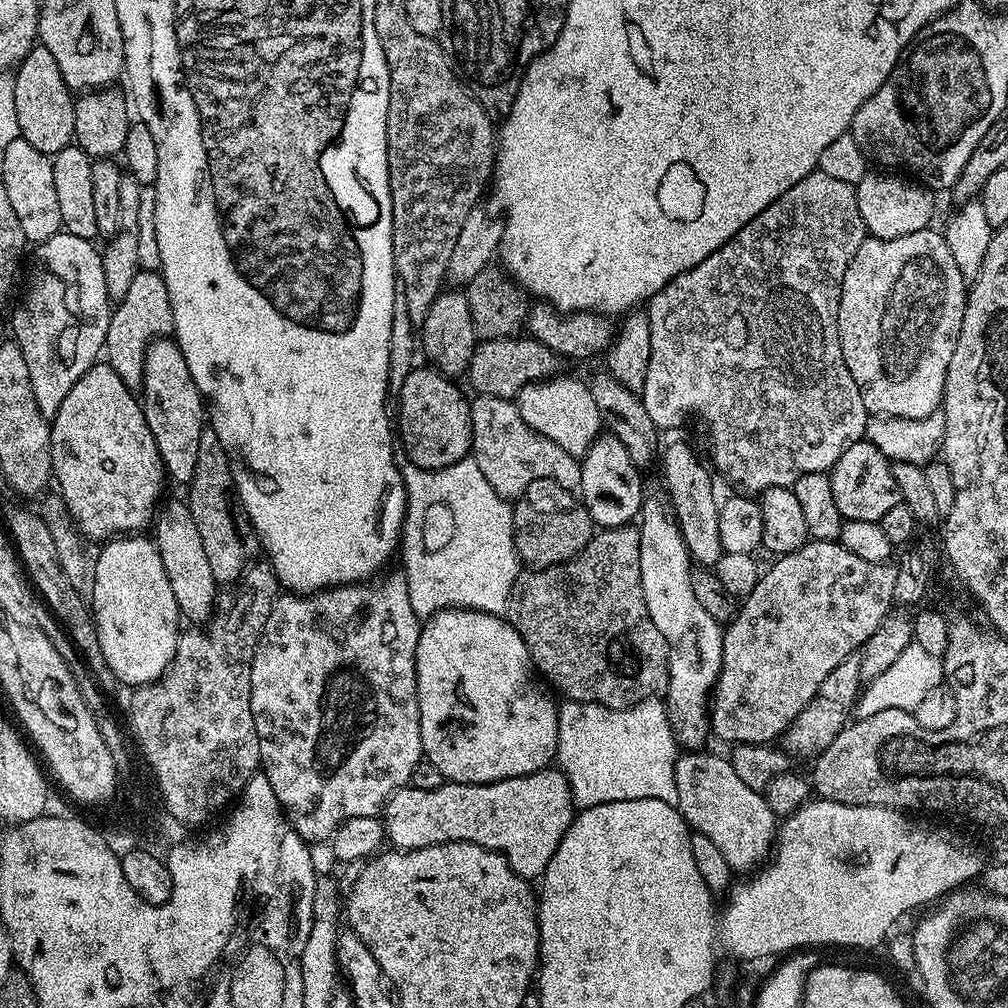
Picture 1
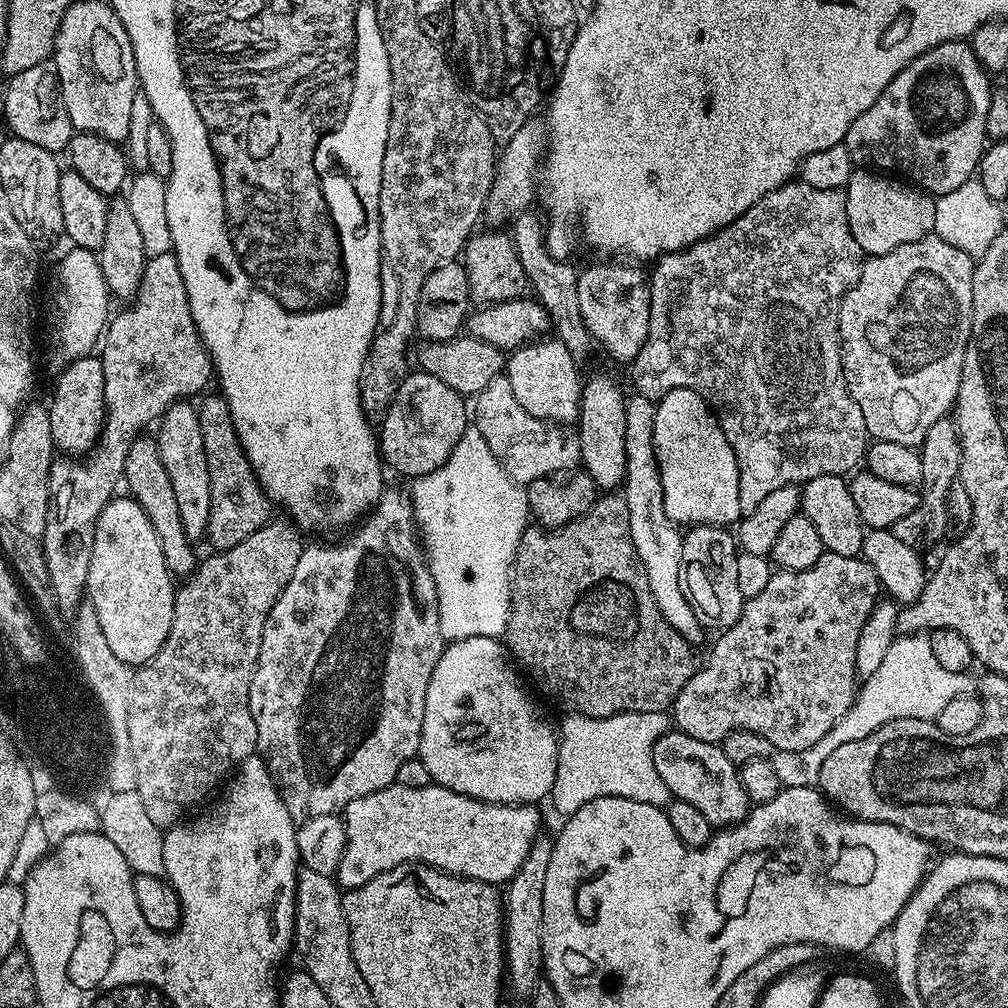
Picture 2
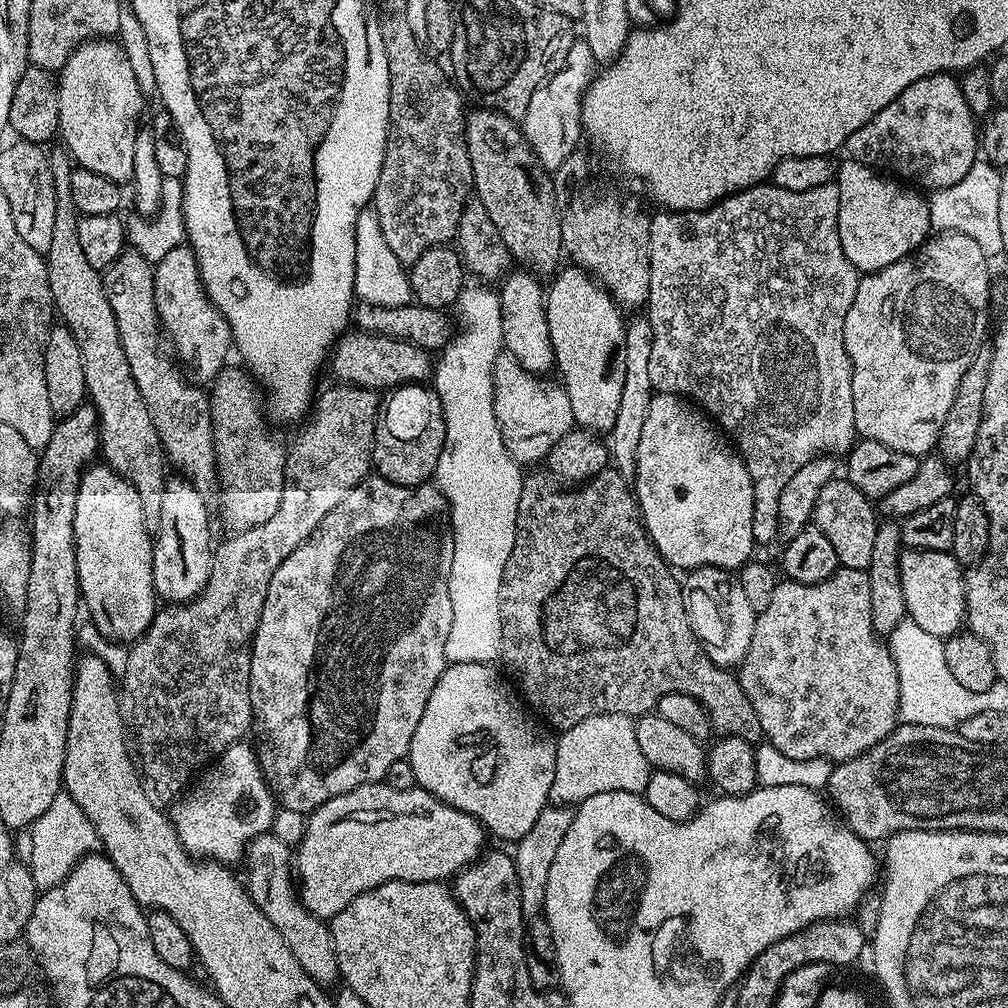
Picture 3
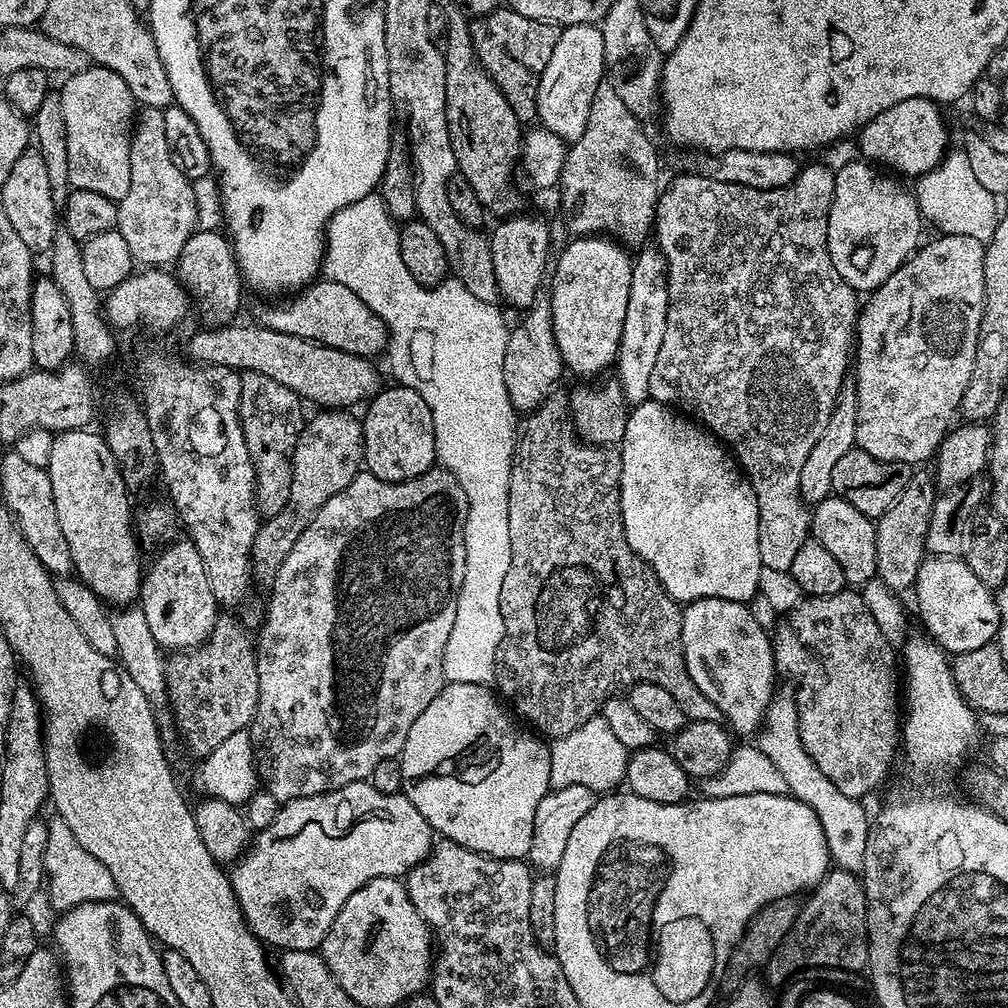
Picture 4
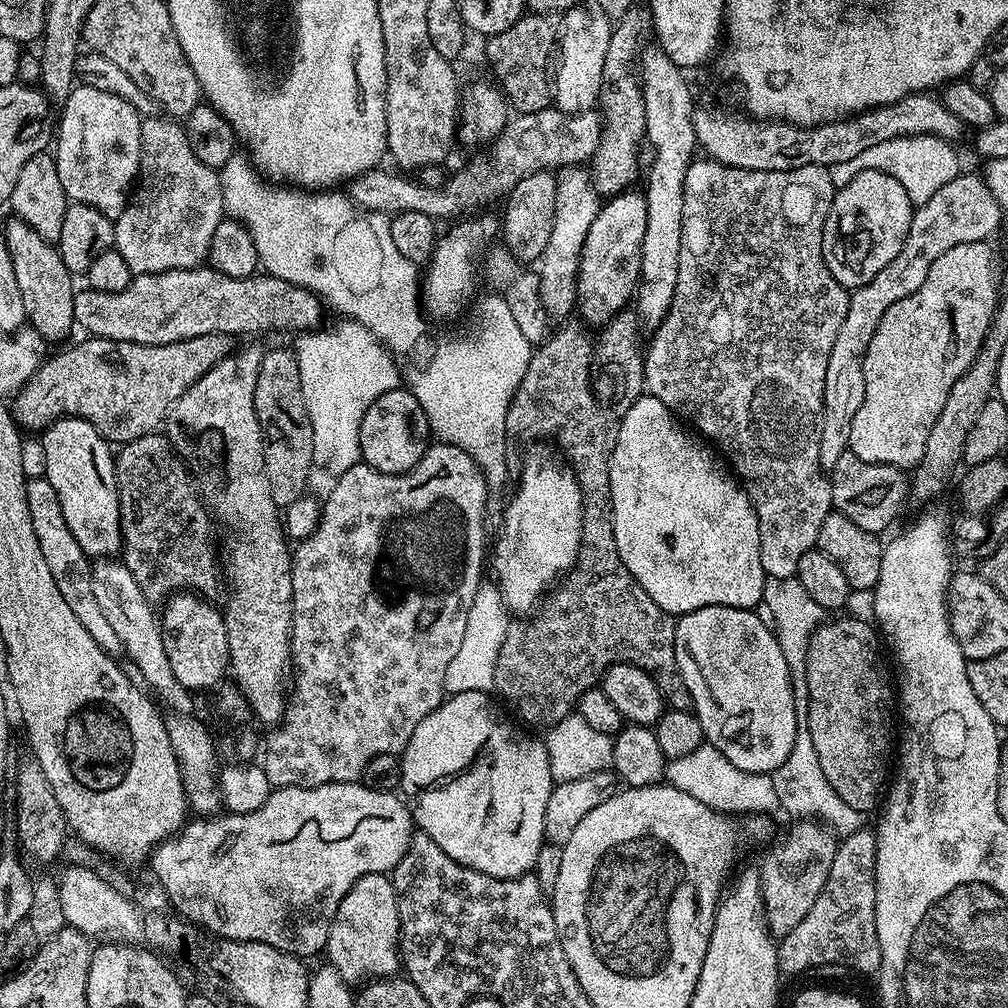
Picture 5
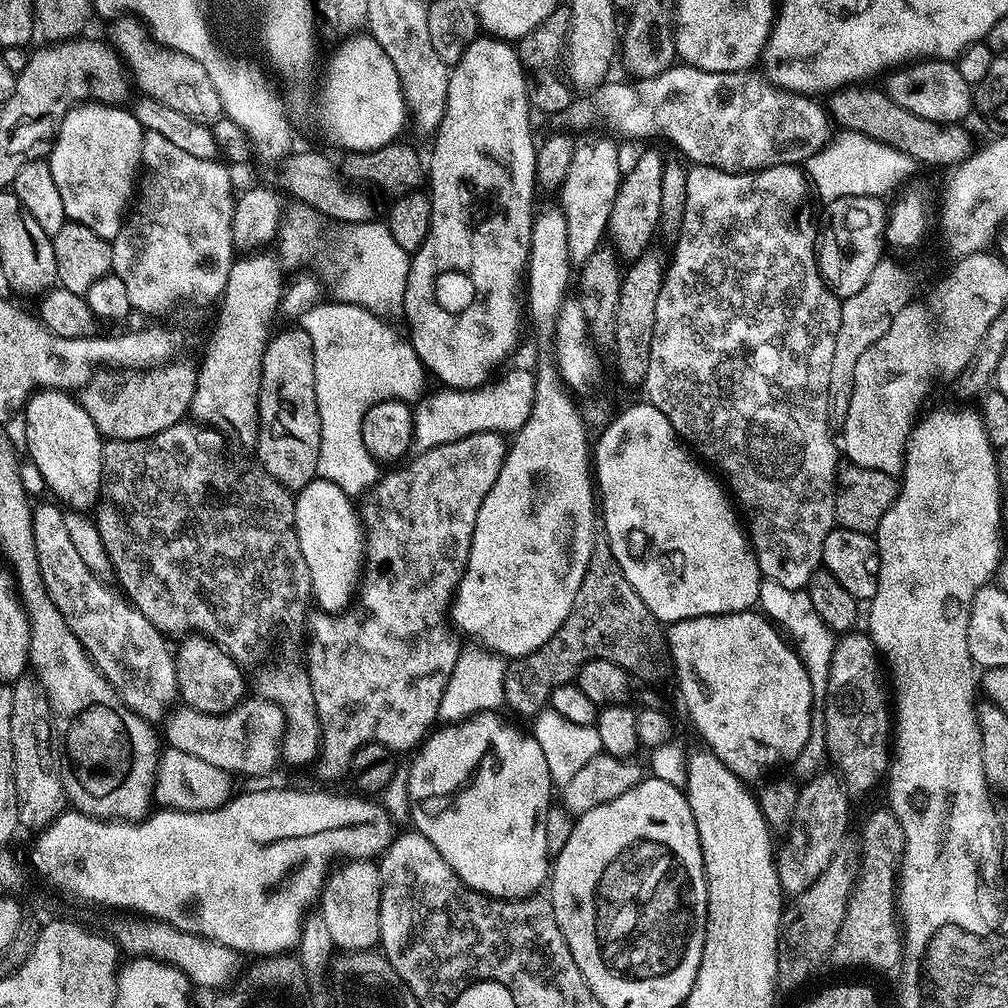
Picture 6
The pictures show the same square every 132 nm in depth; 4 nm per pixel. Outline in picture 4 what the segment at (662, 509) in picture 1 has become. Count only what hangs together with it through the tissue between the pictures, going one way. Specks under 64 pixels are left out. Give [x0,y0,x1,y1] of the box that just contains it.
[614,247,668,406]

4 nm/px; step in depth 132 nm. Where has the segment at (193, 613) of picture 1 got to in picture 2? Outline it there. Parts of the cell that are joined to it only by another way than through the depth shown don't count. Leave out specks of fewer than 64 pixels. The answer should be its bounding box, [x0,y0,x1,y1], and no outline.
[123,438,198,578]

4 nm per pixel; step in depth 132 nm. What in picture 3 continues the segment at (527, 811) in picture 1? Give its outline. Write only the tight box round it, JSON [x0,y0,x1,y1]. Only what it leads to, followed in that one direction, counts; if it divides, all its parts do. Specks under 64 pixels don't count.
[294,782,486,922]

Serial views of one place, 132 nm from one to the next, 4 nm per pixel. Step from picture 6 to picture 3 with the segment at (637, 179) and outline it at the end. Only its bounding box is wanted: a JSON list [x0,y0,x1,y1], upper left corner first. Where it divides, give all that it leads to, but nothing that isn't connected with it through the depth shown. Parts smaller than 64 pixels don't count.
[546,266,626,434]

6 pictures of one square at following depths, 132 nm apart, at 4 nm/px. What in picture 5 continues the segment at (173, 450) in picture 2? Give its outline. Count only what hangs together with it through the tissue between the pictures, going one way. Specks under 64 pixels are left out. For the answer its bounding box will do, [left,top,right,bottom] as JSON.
[159,591,230,690]

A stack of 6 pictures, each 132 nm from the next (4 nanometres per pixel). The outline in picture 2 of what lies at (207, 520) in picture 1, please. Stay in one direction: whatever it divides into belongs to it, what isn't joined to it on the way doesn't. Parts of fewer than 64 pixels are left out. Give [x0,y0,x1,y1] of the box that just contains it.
[198,394,274,550]

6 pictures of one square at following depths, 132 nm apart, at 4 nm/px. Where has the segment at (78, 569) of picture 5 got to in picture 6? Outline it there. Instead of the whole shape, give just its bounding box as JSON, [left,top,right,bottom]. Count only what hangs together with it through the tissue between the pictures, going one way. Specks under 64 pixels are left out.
[32,503,178,722]

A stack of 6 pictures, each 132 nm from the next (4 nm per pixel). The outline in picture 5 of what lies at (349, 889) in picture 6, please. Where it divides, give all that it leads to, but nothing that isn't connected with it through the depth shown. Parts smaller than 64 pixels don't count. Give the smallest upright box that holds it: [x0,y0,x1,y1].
[327,872,402,986]

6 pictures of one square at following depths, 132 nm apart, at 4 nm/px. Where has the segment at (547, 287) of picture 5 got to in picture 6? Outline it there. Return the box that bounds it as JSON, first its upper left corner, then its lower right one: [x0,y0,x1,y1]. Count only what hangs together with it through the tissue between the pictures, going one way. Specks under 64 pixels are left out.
[558,135,622,266]

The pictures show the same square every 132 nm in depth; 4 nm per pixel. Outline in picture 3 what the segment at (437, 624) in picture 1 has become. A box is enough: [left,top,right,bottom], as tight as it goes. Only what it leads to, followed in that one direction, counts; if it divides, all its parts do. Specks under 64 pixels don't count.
[406,662,556,842]

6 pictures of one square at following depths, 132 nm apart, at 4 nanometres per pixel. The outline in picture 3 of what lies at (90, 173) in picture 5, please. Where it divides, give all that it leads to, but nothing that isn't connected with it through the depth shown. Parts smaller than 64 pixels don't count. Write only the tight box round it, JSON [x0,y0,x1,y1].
[58,38,146,182]

